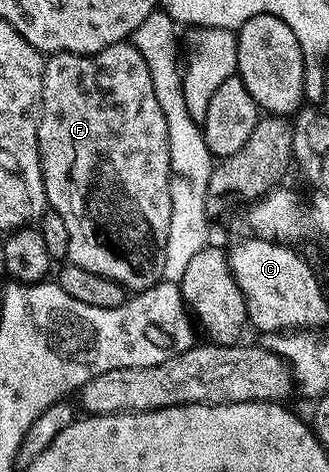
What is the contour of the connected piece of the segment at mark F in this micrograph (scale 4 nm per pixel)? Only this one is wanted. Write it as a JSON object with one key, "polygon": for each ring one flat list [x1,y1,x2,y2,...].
{"polygon":[[120,41,116,45,106,47,97,53,53,53,44,62,44,78,42,79,42,95,40,96,40,107,38,110,38,147,40,148,40,166,44,176,44,190,48,196,48,203,51,208,66,219,66,231,70,231,70,247,68,248,67,260,78,267,86,267,86,271,94,271,98,275,106,275,106,279,114,279,119,285,124,286,128,291,139,291,148,289,162,278,162,263,166,259,166,235,170,235,170,179,172,178,172,168,170,167,170,143,166,135,166,115,162,113,162,108,158,105,155,98,154,83,151,82,150,69,146,65,146,60,142,57,139,50,128,41]]}

